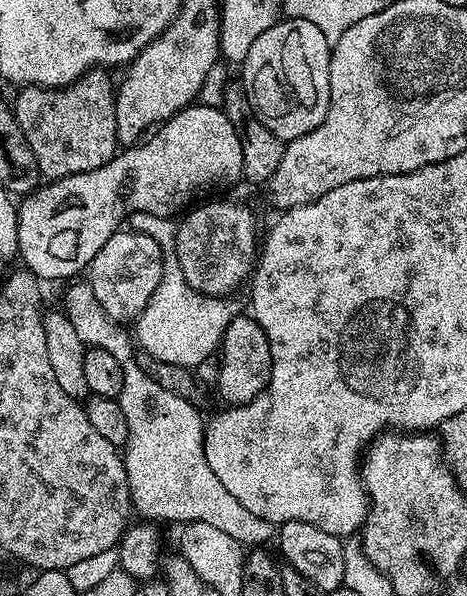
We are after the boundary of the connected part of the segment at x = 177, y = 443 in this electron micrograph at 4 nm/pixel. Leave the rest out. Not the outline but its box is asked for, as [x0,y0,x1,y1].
[67,280,275,547]

